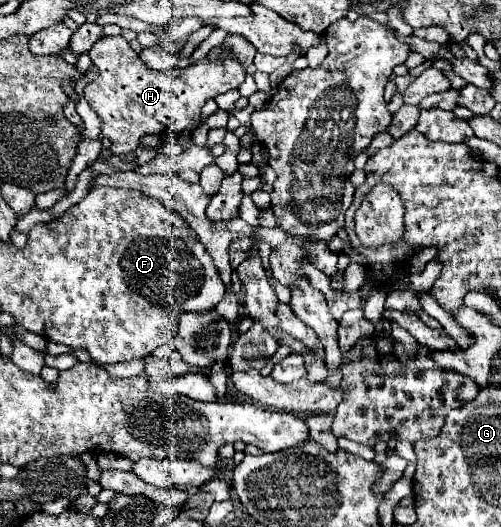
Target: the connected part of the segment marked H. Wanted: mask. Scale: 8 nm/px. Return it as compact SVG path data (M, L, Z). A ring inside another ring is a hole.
M102 36L88 52L100 74L84 88L84 98L102 120L102 138L110 140L110 152L116 156L128 154L140 146L144 134L164 130L182 132L200 120L200 110L208 98L216 98L232 88L238 88L246 76L246 66L232 52L222 50L220 58L202 58L200 62L158 72L148 68L124 36Z

